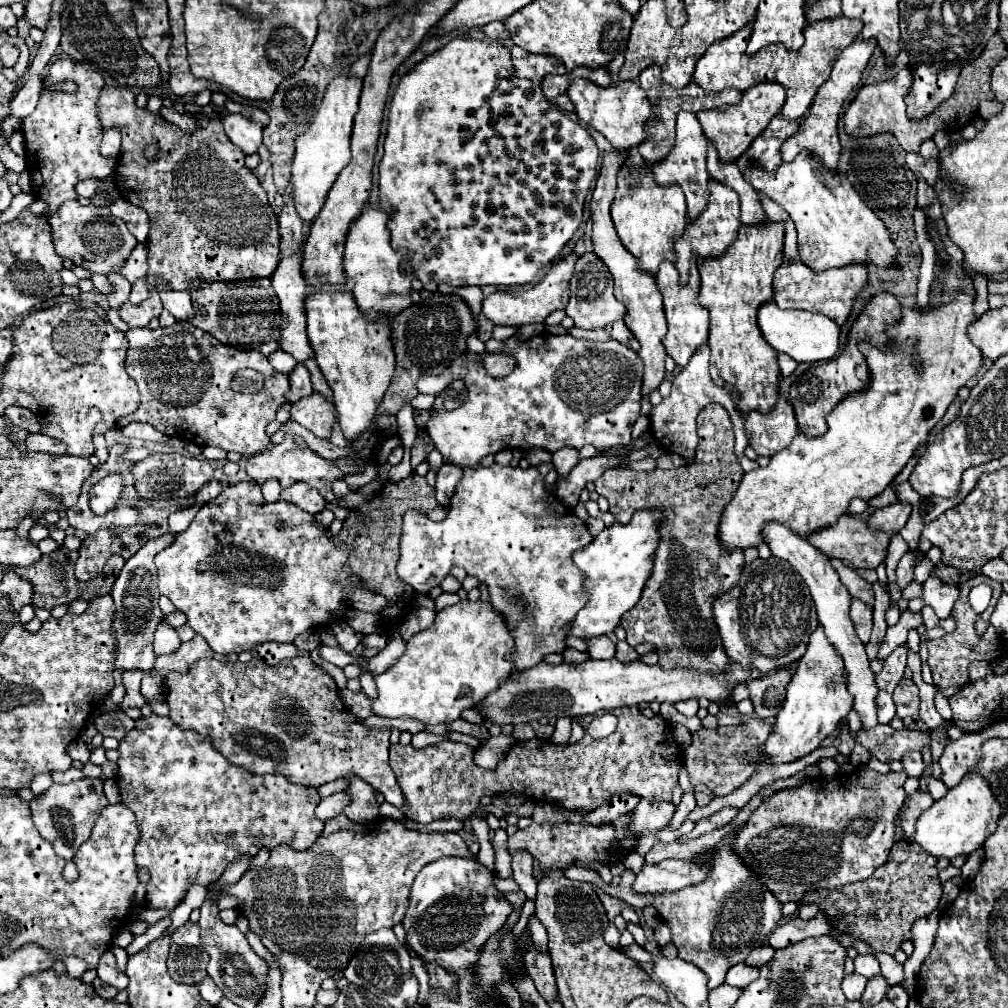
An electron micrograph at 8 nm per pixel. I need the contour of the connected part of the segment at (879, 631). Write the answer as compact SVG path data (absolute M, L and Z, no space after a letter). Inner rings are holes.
M878 581L872 583L872 589L874 589L874 629L872 629L872 637L870 637L870 643L866 645L866 653L868 653L868 659L872 661L876 657L876 651L886 635L886 609L890 607L890 589L888 585L880 585Z

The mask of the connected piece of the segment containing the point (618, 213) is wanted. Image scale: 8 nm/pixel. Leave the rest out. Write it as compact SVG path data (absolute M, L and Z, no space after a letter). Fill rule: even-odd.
M640 161L638 165L624 165L618 173L618 177L640 177L636 183L628 185L628 191L618 195L612 203L612 221L618 231L620 241L624 247L638 259L638 267L642 271L648 271L654 275L658 271L660 261L668 259L674 261L674 241L680 231L684 231L686 223L686 201L682 189L672 183L668 187L658 185L652 179L652 171L648 171L648 165Z

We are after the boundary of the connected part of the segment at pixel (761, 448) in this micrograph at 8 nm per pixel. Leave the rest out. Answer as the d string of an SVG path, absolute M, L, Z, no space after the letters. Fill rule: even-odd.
M778 395L778 401L772 411L750 411L746 415L746 431L750 447L758 455L776 455L778 451L786 449L792 437L798 433L798 423L792 405Z

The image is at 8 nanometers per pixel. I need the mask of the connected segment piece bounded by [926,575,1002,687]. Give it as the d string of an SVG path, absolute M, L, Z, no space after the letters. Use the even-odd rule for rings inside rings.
M976 575L974 579L970 579L970 581L966 581L966 583L960 585L960 597L958 597L958 601L954 603L954 609L952 609L952 613L950 613L950 615L956 619L956 629L954 629L952 633L946 633L942 639L926 641L926 647L928 647L928 653L930 653L928 665L930 665L930 669L932 669L932 677L934 677L934 685L936 685L936 687L952 687L952 685L954 685L954 687L962 687L964 683L968 683L968 663L970 663L970 661L974 661L974 659L992 661L992 659L996 659L996 657L1002 655L1002 653L1000 653L1002 641L1000 641L1000 637L996 637L996 629L990 625L990 615L992 615L992 611L994 611L994 605L996 605L996 601L998 601L1000 593L1002 593L1000 583L988 579L986 575ZM978 583L988 583L988 585L994 589L990 607L988 607L984 613L980 613L980 615L978 615L978 613L970 607L970 603L968 603L970 587L972 587L972 585L978 585ZM978 619L982 619L982 621L988 623L984 635L978 635L978 633L976 633L976 621L978 621Z

